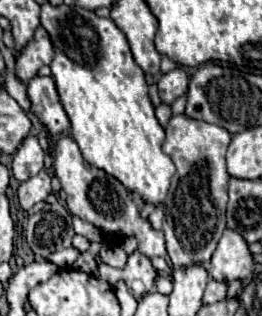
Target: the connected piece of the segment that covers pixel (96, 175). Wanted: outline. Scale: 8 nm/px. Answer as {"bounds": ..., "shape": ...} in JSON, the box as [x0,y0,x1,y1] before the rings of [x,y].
{"bounds":[54,137,166,259],"shape":[[[60,137],[56,141],[54,149],[54,171],[62,183],[62,189],[66,191],[68,199],[68,211],[78,215],[80,219],[92,223],[94,227],[102,229],[104,233],[112,233],[110,243],[120,243],[120,239],[136,237],[138,239],[138,249],[142,255],[148,259],[152,257],[166,257],[166,245],[164,245],[164,233],[154,229],[148,219],[140,217],[140,211],[144,207],[144,199],[138,193],[130,193],[118,179],[108,177],[98,167],[92,167],[90,163],[84,161],[76,141],[72,137]]]}

